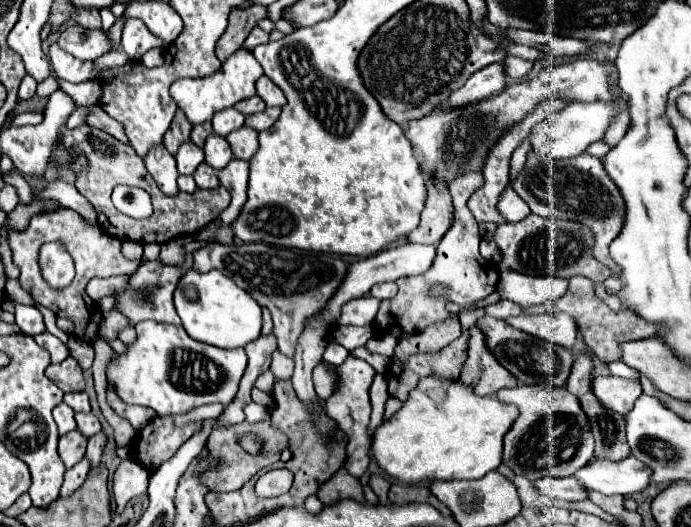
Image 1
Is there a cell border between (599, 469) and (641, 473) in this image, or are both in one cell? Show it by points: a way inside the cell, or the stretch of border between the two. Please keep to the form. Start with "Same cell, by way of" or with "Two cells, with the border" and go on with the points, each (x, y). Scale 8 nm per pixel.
Same cell, by way of (621, 478)

